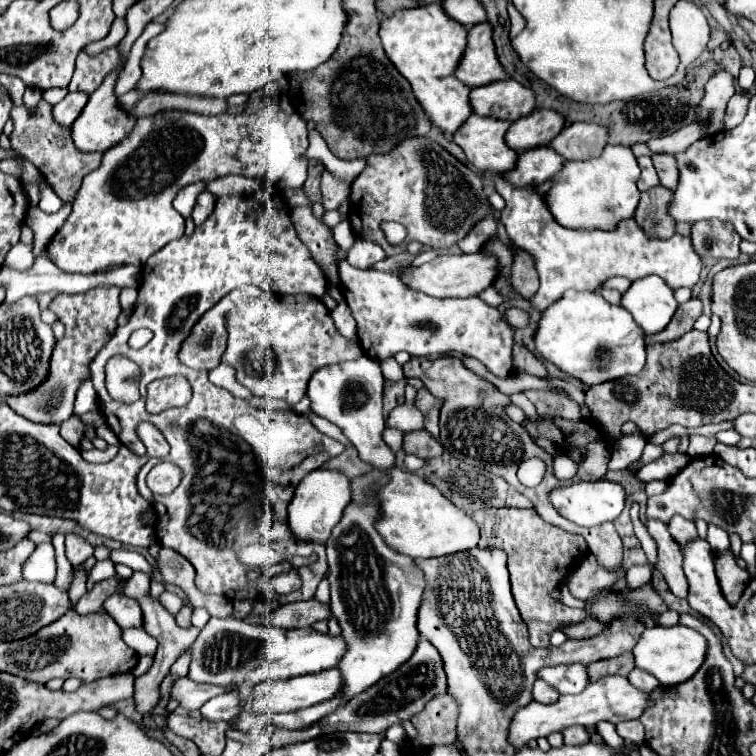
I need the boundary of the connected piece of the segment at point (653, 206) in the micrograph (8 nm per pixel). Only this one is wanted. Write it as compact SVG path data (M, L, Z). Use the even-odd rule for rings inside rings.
M663 186L641 192L635 218L655 238L671 238L675 234L677 222L671 220L669 216L671 200L673 200L673 192Z

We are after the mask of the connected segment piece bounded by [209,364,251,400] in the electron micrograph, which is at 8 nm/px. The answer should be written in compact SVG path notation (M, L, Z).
M219 364L217 368L213 368L209 372L209 380L215 384L215 386L221 386L221 388L227 388L233 396L237 398L249 398L251 392L247 392L247 388L243 388L237 380L235 380L235 370L231 366L225 366L225 364Z

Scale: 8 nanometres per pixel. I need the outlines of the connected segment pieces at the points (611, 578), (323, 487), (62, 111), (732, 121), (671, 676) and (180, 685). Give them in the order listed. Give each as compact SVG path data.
M589 552L589 558L583 558L575 568L575 572L571 574L571 594L575 598L589 600L591 596L615 584L623 576L625 576L623 564L619 564L615 570L607 570L597 562L595 554Z
M319 468L309 472L295 488L293 502L289 504L289 528L297 538L307 538L307 540L319 540L327 542L331 536L331 530L335 524L341 520L343 510L347 502L351 500L351 488L349 488L349 478L341 470L333 468Z
M69 92L59 104L53 106L53 116L61 126L71 126L89 100L87 92Z
M737 94L729 100L727 104L727 112L725 112L725 120L723 120L723 132L735 128L743 118L745 118L745 112L747 112L747 104L749 104L749 98L747 94Z
M655 626L655 628L647 628L639 642L633 648L633 656L635 656L635 664L647 672L651 672L663 686L677 686L681 682L687 682L703 664L705 656L707 656L707 640L683 626Z
M179 678L171 690L171 698L175 698L187 710L199 710L207 700L231 692L231 688L219 688L213 684L195 684L189 678Z

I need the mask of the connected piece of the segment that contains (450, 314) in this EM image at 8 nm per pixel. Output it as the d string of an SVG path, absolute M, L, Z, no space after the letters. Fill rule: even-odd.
M339 262L339 276L343 286L343 296L357 322L357 336L365 354L373 360L385 360L399 350L407 350L411 356L443 356L443 354L465 354L473 356L487 366L497 378L509 378L515 374L513 366L513 328L501 318L499 310L487 306L479 298L431 298L423 292L407 288L397 274L379 272L373 268L361 270L349 262Z

